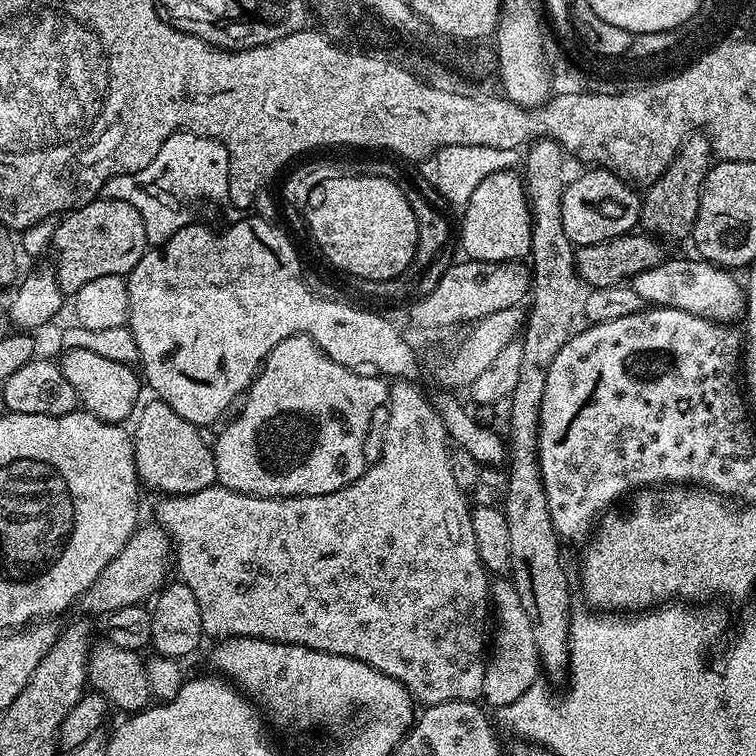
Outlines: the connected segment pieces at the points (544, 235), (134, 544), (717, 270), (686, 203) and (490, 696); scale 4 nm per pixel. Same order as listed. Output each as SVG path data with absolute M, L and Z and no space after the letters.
M547 138L533 141L526 156L526 194L532 218L532 232L529 240L530 271L533 275L530 289L530 305L522 336L538 336L548 344L564 346L572 335L572 324L587 301L587 291L575 273L575 247L566 236L562 226L561 198L563 196L560 168L563 149Z
M141 523L126 542L122 551L100 571L100 576L81 594L78 608L84 612L110 614L131 604L144 604L147 596L159 593L169 579L170 561L174 556L174 545L159 523Z
M665 258L658 266L647 268L631 277L630 287L640 301L648 306L677 308L695 316L717 322L736 322L746 312L746 292L731 271L699 258L671 260Z
M692 134L685 139L668 169L652 184L647 185L643 193L639 223L642 228L644 224L645 233L665 241L680 240L683 236L685 239L691 233L700 205L700 190L713 160L712 145L703 135Z
M493 579L489 587L489 597L494 620L496 616L496 634L494 646L492 648L491 645L490 648L490 657L485 661L482 698L494 708L501 708L517 701L533 687L536 672L538 676L538 661L536 647L533 645L532 623L526 610L522 609L522 602L519 601L511 579Z

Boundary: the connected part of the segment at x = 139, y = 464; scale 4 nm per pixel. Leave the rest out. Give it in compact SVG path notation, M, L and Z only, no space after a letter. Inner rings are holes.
M152 398L148 405L143 405L139 413L140 421L136 424L136 432L132 436L132 453L136 459L136 474L141 485L144 484L164 496L189 496L198 490L206 490L217 483L216 463L212 457L212 448L204 441L204 436L197 425L191 424L182 414L173 410L165 400Z

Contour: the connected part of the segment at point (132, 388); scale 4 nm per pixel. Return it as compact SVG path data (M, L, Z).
M69 348L63 355L58 360L60 369L62 374L66 374L66 382L74 386L76 399L82 405L83 411L92 413L99 420L105 420L107 424L120 424L132 411L137 411L141 403L142 380L133 365L102 358L102 354L94 354L94 350L85 348Z

